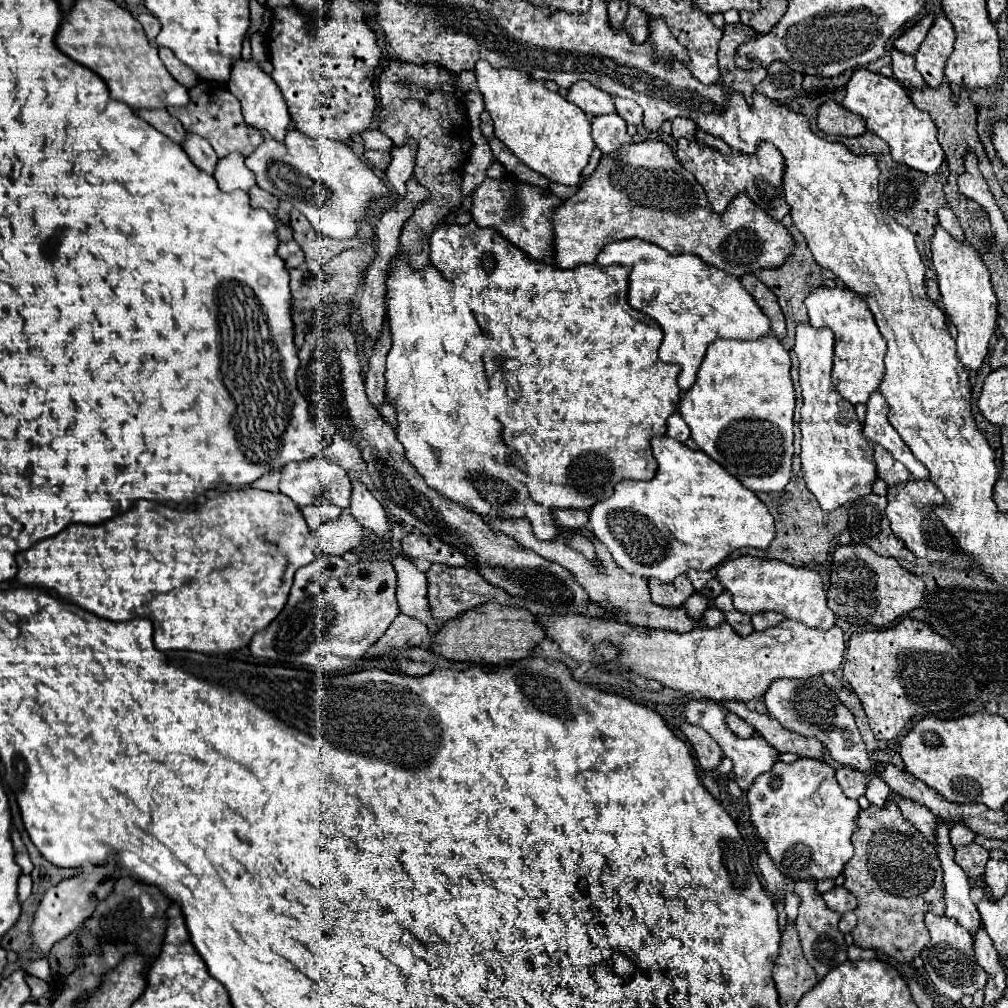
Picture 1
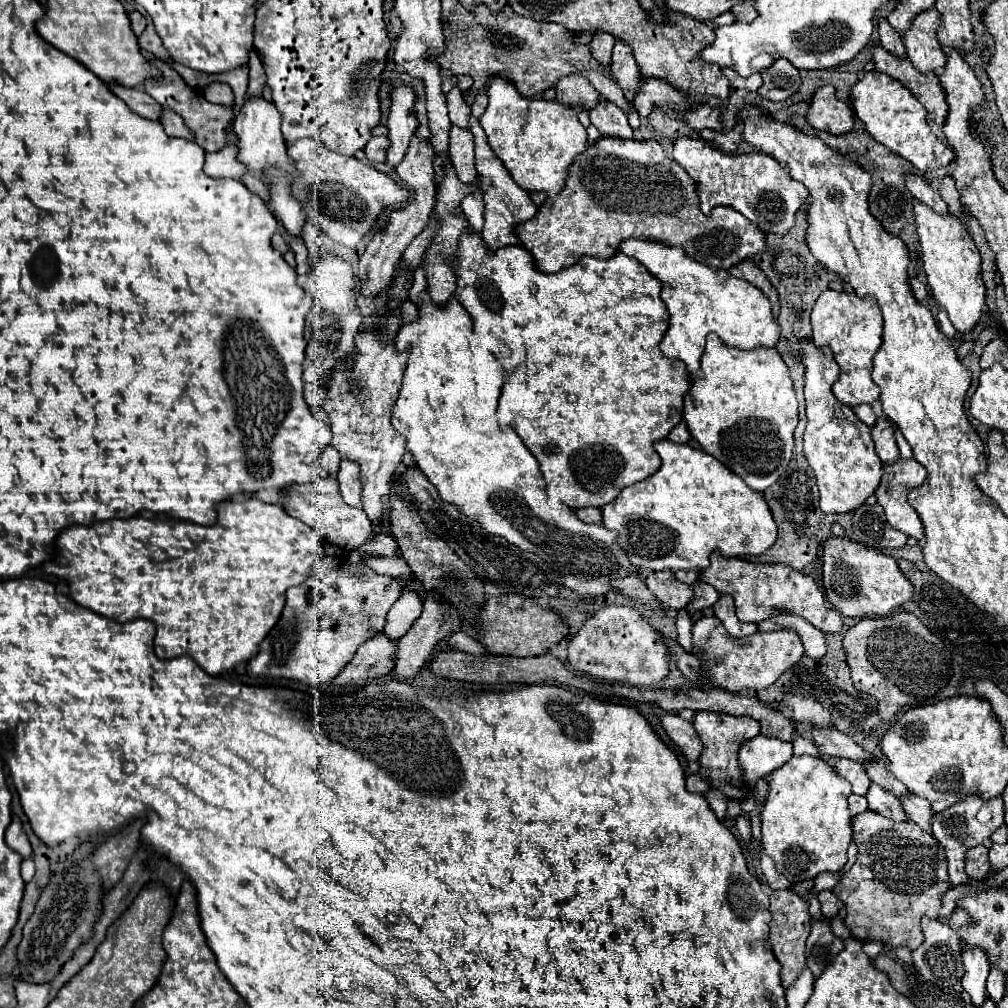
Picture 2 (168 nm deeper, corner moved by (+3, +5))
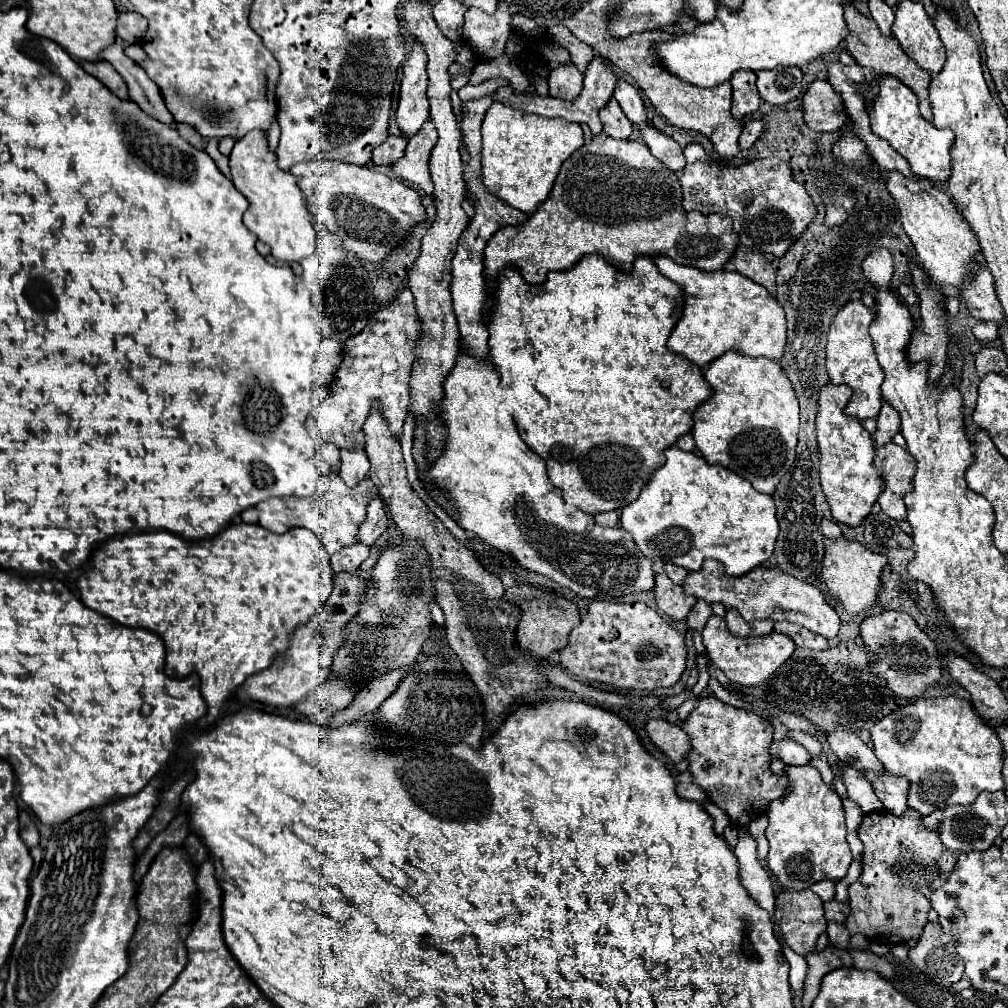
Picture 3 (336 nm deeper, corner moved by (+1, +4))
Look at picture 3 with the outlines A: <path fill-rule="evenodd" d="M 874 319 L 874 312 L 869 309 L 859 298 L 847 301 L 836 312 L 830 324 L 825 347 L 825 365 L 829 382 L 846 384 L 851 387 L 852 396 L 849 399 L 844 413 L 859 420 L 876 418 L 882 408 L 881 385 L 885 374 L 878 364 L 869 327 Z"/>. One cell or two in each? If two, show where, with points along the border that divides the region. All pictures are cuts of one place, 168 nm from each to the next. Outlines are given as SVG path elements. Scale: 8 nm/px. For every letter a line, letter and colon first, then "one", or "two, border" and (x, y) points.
A: one

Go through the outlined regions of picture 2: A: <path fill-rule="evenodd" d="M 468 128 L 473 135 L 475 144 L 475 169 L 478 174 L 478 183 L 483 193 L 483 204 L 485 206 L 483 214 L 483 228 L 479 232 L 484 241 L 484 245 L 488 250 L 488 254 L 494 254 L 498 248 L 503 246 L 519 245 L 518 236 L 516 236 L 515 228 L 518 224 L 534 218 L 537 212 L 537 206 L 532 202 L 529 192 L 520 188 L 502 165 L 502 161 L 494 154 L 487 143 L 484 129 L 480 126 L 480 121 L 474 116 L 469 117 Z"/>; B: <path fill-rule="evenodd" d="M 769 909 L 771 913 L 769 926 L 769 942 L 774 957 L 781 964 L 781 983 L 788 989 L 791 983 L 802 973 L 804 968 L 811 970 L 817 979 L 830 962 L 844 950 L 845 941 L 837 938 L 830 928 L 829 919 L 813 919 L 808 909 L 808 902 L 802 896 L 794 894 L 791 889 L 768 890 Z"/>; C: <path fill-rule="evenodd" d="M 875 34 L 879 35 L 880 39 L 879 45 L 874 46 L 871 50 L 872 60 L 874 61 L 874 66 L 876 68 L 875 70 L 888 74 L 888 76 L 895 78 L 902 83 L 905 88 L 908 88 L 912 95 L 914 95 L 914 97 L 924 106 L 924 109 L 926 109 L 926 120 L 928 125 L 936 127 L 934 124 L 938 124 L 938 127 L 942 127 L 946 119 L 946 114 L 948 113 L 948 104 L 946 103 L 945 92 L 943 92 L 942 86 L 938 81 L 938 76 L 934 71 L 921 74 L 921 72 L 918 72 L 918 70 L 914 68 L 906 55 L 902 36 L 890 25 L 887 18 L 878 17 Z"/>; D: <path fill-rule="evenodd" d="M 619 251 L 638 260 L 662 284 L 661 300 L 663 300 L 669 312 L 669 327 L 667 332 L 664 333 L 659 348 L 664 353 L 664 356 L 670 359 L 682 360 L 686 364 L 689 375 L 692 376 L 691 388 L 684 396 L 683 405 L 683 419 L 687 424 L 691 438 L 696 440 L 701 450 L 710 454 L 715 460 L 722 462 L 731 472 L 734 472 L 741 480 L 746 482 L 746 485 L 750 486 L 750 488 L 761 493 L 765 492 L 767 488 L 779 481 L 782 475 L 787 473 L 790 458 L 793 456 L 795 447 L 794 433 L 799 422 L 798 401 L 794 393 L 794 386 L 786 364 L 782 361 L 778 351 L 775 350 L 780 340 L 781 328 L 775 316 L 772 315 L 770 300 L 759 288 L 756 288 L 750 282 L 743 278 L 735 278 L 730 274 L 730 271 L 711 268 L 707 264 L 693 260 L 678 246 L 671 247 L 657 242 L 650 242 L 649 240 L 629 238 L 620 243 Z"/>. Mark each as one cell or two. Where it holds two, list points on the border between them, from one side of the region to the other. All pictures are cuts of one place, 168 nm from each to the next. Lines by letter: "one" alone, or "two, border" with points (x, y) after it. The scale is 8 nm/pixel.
A: one
B: two, border (813, 919), (810, 922), (810, 931), (804, 945), (807, 966)
C: two, border (879, 45), (881, 44), (896, 55), (906, 57)
D: two, border (774, 348), (745, 349), (725, 345), (711, 333), (706, 338), (699, 368), (692, 376)

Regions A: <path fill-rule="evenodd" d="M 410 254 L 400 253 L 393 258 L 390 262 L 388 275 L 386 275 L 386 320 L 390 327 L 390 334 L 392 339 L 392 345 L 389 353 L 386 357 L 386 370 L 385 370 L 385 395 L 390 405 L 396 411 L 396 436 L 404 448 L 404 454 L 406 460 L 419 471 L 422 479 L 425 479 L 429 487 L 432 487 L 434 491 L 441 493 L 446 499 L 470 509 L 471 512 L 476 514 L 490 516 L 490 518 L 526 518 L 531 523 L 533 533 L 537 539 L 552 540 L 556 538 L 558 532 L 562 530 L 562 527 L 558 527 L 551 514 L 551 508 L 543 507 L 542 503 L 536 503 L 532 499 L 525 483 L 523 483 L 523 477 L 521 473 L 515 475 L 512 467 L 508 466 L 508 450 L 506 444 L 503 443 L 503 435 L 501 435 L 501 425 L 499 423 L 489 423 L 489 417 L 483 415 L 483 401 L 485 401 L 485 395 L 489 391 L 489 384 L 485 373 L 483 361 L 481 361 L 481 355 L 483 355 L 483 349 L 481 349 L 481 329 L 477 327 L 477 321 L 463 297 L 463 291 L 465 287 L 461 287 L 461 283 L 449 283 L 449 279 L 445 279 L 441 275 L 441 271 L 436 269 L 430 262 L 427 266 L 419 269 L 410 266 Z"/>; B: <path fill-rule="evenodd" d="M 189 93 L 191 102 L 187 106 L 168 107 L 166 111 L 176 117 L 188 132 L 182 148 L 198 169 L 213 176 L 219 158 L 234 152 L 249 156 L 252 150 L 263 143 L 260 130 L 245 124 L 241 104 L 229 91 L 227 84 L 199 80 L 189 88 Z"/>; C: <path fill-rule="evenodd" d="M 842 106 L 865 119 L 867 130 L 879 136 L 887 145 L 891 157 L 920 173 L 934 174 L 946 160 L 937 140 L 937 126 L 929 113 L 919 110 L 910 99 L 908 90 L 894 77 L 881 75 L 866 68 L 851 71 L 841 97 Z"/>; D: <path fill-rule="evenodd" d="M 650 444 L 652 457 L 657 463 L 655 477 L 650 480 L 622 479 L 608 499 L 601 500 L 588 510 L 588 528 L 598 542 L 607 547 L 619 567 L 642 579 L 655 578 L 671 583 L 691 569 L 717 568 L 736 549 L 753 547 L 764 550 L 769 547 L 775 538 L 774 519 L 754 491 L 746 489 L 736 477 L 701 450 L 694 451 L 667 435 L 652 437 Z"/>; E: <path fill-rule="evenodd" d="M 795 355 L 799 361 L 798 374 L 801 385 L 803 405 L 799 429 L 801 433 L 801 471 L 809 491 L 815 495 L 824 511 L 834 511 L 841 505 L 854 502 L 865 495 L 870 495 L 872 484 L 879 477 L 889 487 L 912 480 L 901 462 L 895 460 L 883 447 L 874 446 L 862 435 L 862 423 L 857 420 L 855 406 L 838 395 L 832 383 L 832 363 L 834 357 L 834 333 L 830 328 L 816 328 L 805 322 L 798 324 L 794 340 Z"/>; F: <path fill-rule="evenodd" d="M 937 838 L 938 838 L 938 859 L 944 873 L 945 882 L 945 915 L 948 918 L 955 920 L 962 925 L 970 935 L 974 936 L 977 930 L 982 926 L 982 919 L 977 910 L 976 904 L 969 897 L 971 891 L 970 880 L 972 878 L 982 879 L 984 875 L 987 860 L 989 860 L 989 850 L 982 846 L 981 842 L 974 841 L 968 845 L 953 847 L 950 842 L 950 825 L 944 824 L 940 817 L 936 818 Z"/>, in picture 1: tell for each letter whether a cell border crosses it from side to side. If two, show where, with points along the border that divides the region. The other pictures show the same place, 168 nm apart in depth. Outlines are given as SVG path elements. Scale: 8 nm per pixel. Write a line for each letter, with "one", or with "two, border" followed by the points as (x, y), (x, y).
A: one
B: two, border (188, 134), (198, 134), (204, 138), (219, 157)
C: one
D: one
E: two, border (874, 446), (873, 459), (877, 477)
F: two, border (954, 847), (954, 862), (971, 878)

